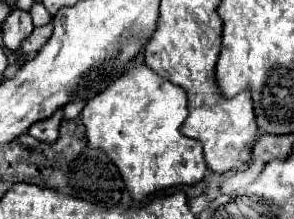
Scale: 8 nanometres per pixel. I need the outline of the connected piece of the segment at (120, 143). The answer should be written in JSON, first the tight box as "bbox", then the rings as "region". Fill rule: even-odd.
{"bbox":[80,65,208,201],"region":[[[136,65],[84,105],[80,121],[86,129],[88,147],[100,149],[112,159],[134,201],[160,189],[196,185],[208,173],[200,141],[180,133],[180,125],[188,117],[186,103],[184,89],[152,75],[146,65]]]}

